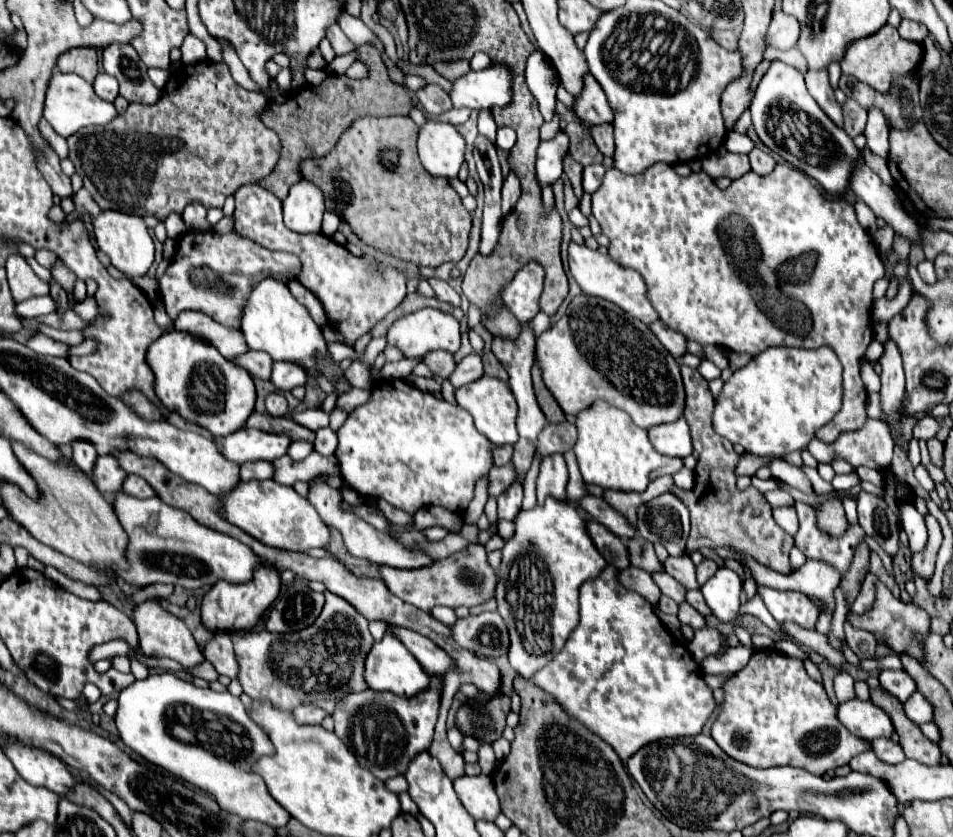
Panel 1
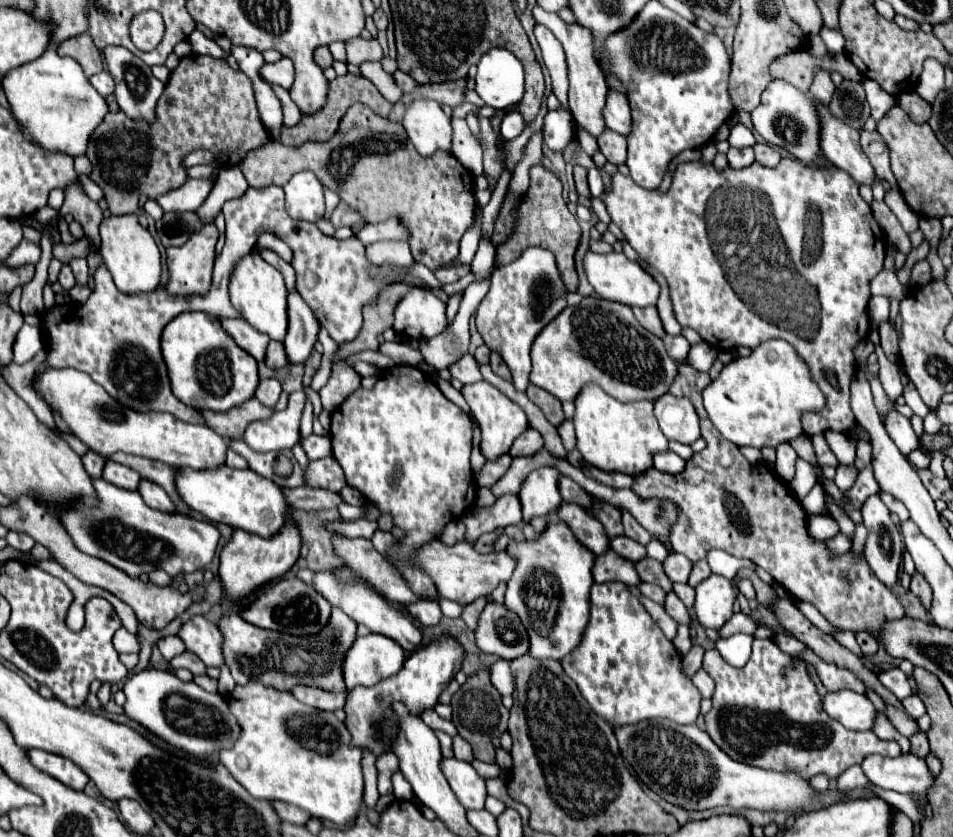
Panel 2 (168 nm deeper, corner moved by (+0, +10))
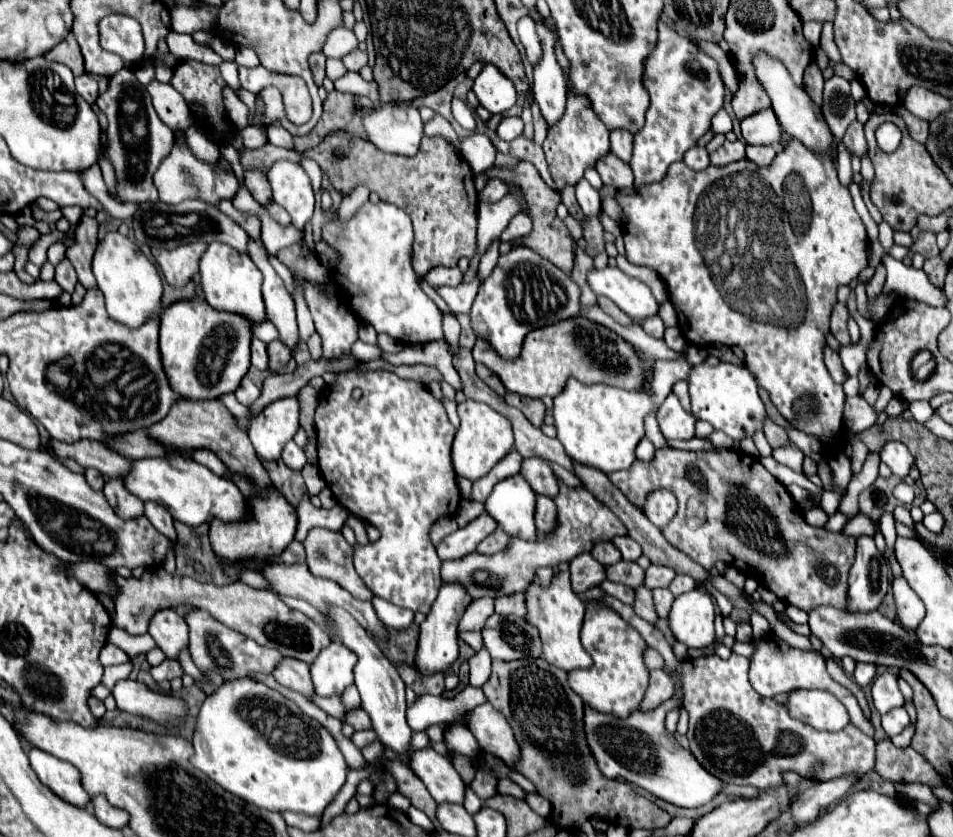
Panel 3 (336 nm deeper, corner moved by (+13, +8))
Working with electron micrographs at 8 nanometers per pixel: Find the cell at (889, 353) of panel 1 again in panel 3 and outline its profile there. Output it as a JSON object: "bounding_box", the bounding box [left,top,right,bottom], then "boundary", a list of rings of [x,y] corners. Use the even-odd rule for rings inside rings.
{"bounding_box":[880,441,914,477],"boundary":[[[888,441],[882,447],[880,457],[882,457],[882,463],[886,463],[892,469],[892,473],[898,477],[906,477],[914,463],[908,447],[904,447],[904,443],[900,443],[900,441]]]}

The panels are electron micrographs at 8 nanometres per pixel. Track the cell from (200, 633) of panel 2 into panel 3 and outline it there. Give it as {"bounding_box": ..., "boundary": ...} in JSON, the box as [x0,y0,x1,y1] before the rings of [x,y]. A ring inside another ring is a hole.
{"bounding_box":[148,609,188,659],"boundary":[[[174,609],[158,611],[150,621],[148,633],[168,659],[178,659],[178,655],[188,649],[188,623]]]}

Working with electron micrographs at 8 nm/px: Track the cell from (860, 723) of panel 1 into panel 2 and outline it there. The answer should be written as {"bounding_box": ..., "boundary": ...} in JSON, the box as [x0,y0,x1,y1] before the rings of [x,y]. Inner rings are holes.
{"bounding_box":[823,689,875,731],"boundary":[[[849,689],[827,693],[823,697],[823,709],[831,719],[839,721],[847,729],[855,731],[855,729],[871,729],[873,727],[875,707],[861,693],[853,693]]]}

